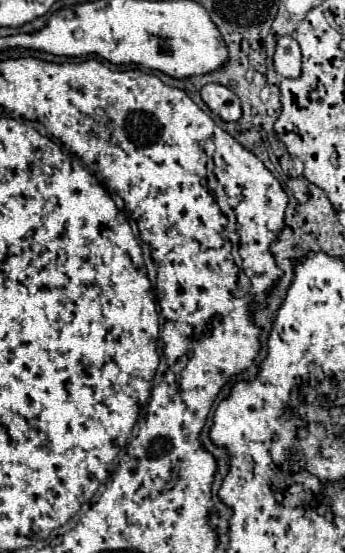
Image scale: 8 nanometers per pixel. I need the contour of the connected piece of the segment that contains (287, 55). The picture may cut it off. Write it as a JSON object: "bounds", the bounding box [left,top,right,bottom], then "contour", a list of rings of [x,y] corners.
{"bounds":[274,35,302,79],"contour":[[[284,35],[278,39],[276,43],[276,53],[274,53],[274,65],[276,71],[282,77],[288,79],[296,79],[302,73],[302,53],[300,53],[300,45],[294,37]]]}

